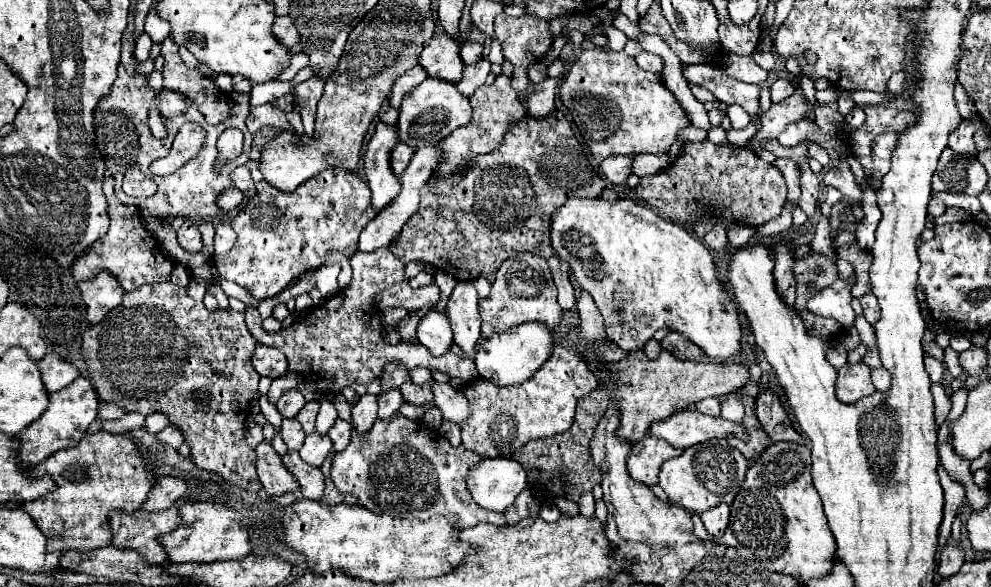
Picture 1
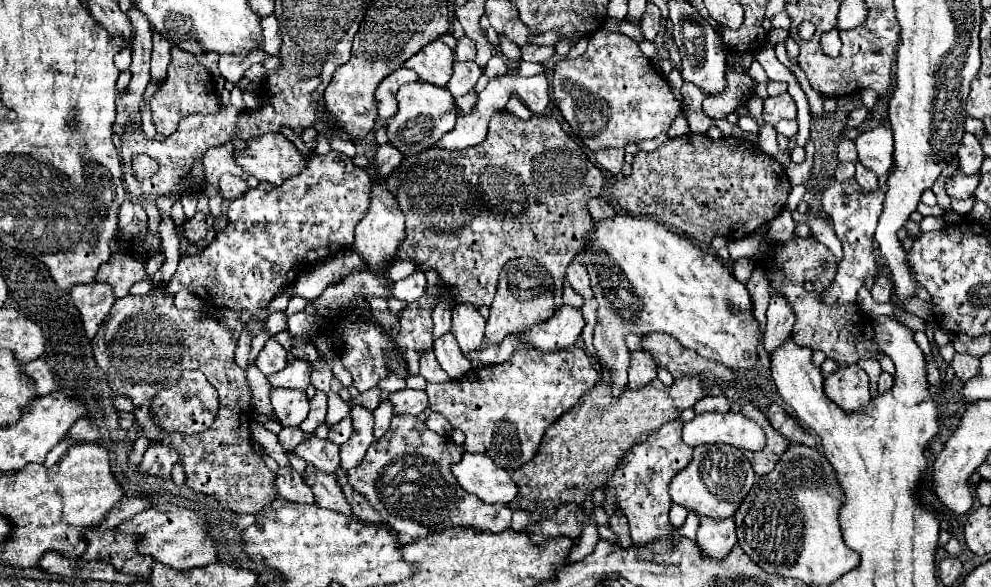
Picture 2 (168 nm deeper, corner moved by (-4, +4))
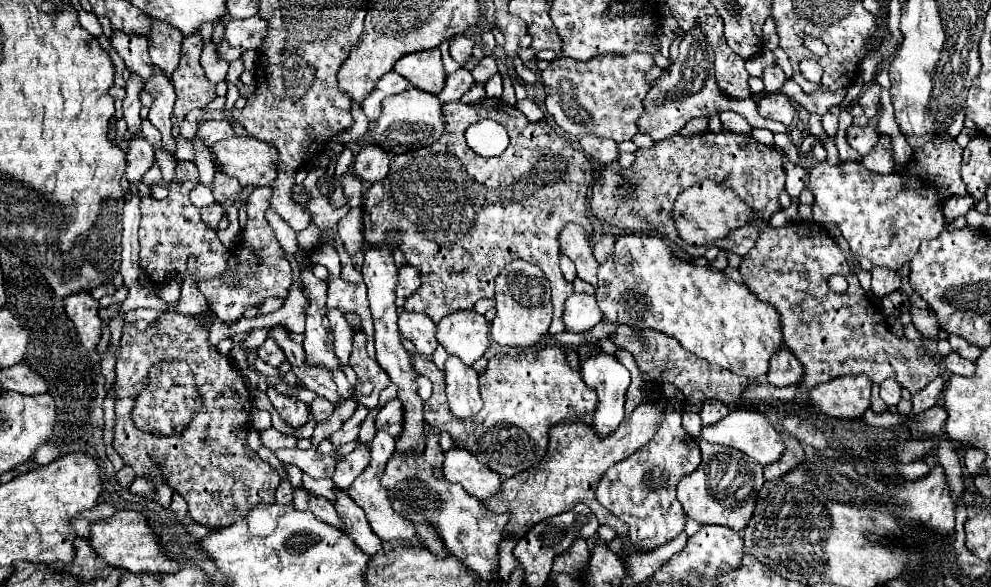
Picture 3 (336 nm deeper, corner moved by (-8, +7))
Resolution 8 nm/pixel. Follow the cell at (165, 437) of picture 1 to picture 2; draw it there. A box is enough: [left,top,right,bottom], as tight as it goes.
[141,440,179,478]

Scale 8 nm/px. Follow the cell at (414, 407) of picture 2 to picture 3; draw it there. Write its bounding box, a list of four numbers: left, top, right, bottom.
[375,399,403,437]

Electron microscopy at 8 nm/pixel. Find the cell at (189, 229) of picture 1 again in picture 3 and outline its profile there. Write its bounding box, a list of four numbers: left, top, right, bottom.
[201,201,225,229]

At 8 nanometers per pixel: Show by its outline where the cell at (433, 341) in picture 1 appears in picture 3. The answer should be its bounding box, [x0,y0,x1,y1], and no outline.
[445,357,483,419]

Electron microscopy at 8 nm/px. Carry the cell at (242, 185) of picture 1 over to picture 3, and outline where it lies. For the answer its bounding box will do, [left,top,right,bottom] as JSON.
[211,171,241,203]

